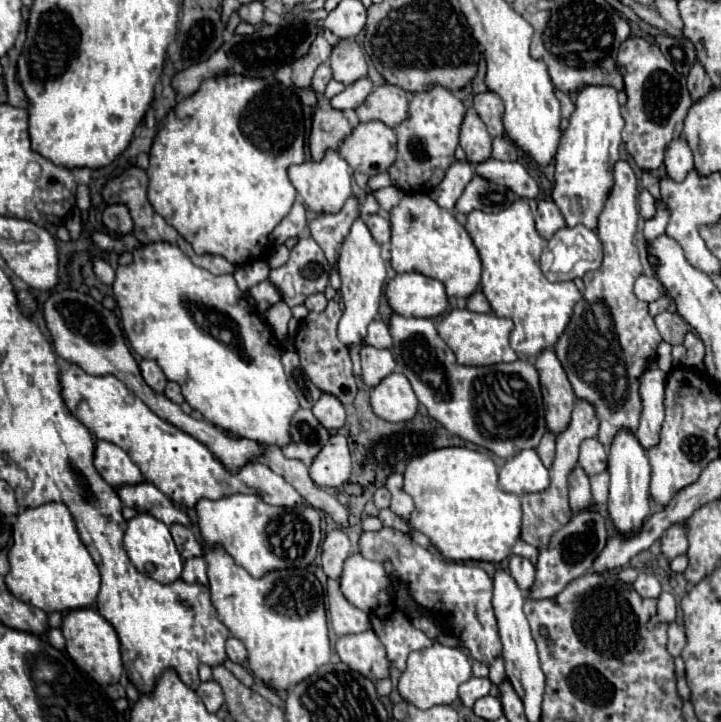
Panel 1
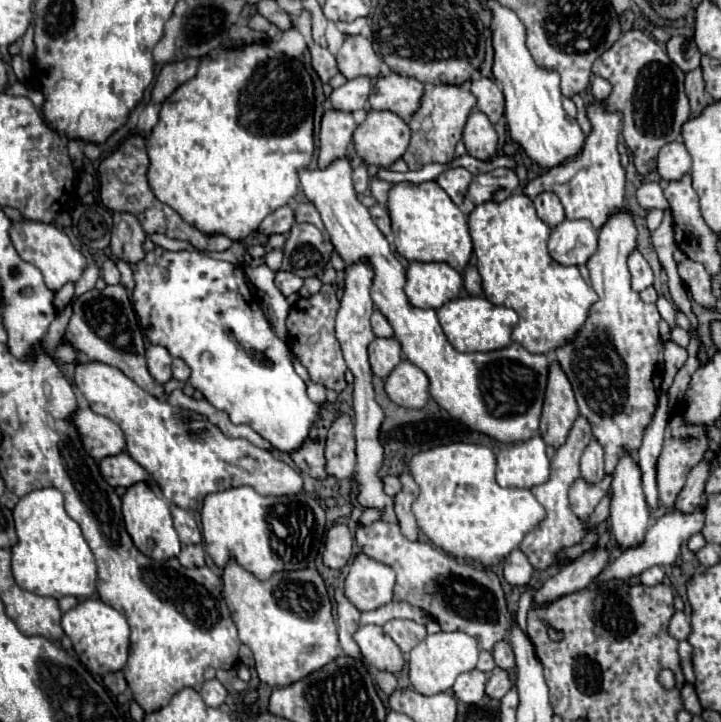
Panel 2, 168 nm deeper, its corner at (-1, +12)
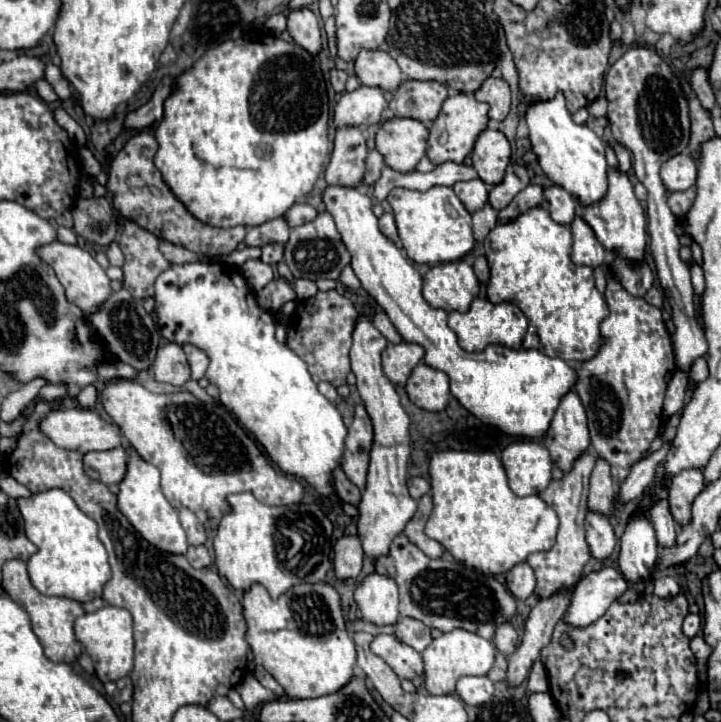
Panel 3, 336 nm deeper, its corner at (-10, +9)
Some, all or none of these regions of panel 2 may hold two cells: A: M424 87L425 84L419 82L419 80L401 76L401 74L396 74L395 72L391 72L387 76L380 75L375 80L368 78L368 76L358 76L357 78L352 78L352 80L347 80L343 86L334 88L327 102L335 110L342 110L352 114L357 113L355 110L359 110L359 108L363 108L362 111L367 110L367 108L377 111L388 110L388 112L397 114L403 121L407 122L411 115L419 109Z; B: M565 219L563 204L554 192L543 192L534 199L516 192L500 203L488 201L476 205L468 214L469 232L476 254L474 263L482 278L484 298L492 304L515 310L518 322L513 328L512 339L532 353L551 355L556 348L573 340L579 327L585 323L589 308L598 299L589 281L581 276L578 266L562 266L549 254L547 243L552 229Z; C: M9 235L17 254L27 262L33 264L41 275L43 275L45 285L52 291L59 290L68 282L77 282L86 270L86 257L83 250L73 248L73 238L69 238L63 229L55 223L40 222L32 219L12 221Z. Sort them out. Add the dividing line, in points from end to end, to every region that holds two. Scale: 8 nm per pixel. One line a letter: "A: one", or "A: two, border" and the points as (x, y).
A: two, border (373, 80), (372, 88), (367, 96), (369, 107)
B: two, border (532, 199), (535, 213), (551, 229)
C: one

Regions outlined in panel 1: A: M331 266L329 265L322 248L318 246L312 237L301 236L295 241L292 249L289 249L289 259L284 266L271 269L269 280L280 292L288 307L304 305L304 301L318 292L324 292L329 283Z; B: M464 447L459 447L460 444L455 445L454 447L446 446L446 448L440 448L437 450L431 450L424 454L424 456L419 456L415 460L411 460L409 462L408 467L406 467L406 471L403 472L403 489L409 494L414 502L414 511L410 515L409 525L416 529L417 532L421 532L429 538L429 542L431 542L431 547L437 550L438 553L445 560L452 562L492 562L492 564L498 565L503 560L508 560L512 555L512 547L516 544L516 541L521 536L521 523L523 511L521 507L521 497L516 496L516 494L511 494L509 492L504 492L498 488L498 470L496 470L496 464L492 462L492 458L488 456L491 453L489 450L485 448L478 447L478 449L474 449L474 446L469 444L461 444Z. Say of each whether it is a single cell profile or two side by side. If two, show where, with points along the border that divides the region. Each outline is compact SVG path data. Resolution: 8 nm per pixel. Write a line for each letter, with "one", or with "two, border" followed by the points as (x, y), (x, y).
A: one
B: one

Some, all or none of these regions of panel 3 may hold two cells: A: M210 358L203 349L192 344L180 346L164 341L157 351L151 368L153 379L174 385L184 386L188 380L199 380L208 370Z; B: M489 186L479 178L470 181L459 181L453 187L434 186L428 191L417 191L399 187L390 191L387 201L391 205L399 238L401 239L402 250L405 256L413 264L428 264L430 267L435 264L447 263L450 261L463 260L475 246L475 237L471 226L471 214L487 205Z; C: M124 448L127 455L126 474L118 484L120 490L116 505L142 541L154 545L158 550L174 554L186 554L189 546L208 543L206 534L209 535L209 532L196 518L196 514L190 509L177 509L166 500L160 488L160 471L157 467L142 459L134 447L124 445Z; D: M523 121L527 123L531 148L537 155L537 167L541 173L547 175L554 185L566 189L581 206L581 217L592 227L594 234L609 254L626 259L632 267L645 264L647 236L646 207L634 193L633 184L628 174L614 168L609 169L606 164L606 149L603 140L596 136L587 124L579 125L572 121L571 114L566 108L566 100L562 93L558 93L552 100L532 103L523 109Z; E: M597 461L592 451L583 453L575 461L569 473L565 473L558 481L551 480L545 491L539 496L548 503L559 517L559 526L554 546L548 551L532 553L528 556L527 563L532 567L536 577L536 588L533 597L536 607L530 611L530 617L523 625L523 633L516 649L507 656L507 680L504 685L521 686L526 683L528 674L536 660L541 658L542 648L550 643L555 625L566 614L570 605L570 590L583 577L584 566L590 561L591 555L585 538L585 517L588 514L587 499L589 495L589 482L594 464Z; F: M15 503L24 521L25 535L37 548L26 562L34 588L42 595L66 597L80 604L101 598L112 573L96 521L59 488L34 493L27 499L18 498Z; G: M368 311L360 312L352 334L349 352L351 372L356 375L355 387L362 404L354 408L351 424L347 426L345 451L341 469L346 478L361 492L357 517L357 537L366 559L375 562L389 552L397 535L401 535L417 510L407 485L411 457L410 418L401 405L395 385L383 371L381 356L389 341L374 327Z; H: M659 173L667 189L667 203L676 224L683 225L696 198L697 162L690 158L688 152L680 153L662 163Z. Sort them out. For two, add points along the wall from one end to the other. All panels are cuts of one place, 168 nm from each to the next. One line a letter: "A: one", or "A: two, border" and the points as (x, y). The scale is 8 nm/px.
A: two, border (183, 346), (182, 350), (186, 355), (191, 377)
B: two, border (453, 187), (453, 192), (457, 198), (471, 213)
C: two, border (178, 509), (178, 519), (185, 532), (186, 542), (189, 545)
D: two, border (609, 169), (607, 171), (607, 190), (605, 195), (594, 204), (581, 206)
E: two, border (569, 591), (558, 591), (549, 597), (536, 599)
F: one
G: two, border (362, 403), (371, 421), (373, 431), (366, 482), (362, 492)
H: two, border (695, 185), (684, 190), (670, 191), (668, 193)

